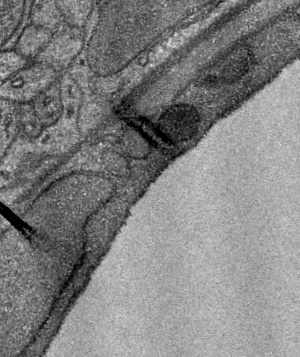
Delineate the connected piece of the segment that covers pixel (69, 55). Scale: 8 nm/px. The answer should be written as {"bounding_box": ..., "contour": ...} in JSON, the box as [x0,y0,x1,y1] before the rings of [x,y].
{"bounding_box":[31,26,83,74],"contour":[[[68,26],[61,33],[54,34],[51,41],[31,61],[53,67],[60,74],[68,72],[83,46],[83,29]]]}

